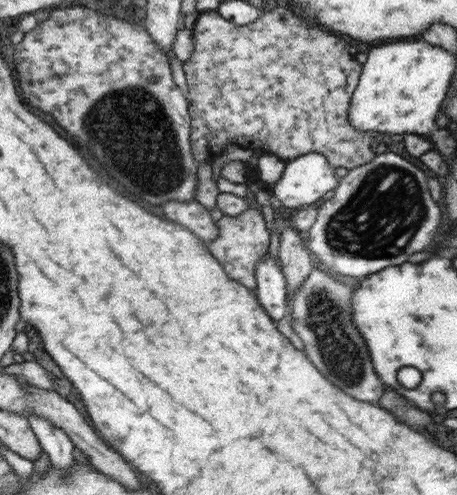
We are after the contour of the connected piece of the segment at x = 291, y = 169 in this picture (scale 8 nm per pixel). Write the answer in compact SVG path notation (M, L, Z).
M308 152L295 157L291 161L286 160L282 176L274 182L272 196L279 200L280 206L285 208L300 208L315 203L327 190L333 190L337 186L337 180L333 176L333 168L322 154Z

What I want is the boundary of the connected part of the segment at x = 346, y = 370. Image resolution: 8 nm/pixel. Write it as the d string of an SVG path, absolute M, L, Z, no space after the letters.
M313 267L301 288L297 288L297 292L293 292L289 302L286 302L286 307L291 307L288 313L291 328L303 342L307 358L311 358L311 362L315 362L315 366L319 366L319 370L323 370L323 374L335 382L335 386L343 386L347 394L359 398L361 402L373 402L382 395L385 386L373 370L366 342L363 342L359 330L355 330L354 322L351 322L347 302L351 294L351 286L341 284L318 267Z

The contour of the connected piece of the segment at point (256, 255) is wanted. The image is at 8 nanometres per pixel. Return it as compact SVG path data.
M249 207L237 216L223 215L216 221L216 227L218 230L217 236L208 241L207 250L215 259L218 259L219 263L225 265L226 274L230 275L230 279L241 283L242 286L247 286L249 290L255 289L257 280L255 279L254 266L267 253L267 244L269 244L267 228L265 228L265 222L263 222L261 214L254 208Z

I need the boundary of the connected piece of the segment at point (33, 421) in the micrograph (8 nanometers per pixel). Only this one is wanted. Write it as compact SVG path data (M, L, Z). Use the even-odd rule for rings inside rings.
M27 416L26 419L42 451L47 454L50 466L59 471L70 468L74 464L72 440L69 440L60 428L53 426L45 419L37 418L37 416Z

